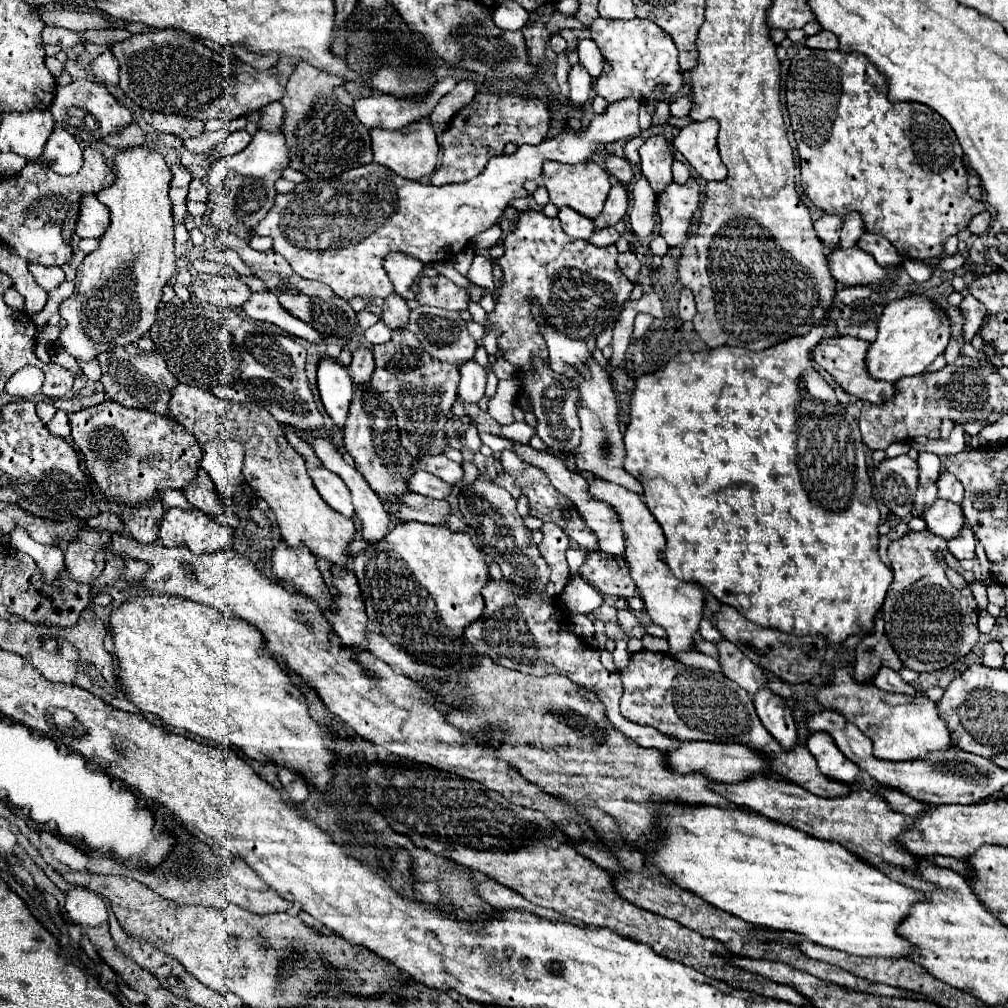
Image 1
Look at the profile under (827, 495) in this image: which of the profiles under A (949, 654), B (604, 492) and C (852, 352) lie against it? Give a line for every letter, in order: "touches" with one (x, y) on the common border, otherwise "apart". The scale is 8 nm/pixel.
A: touches (887, 589)
B: touches (665, 548)
C: touches (815, 347)

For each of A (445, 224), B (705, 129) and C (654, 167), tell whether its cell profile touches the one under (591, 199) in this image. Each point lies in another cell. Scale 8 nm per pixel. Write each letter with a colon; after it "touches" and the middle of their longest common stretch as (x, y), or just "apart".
A: touches (560, 162)
B: apart
C: apart

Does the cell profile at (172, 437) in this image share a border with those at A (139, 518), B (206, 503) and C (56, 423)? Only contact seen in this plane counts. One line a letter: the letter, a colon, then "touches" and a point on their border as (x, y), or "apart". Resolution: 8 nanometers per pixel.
A: touches (140, 505)
B: touches (193, 480)
C: touches (69, 424)

